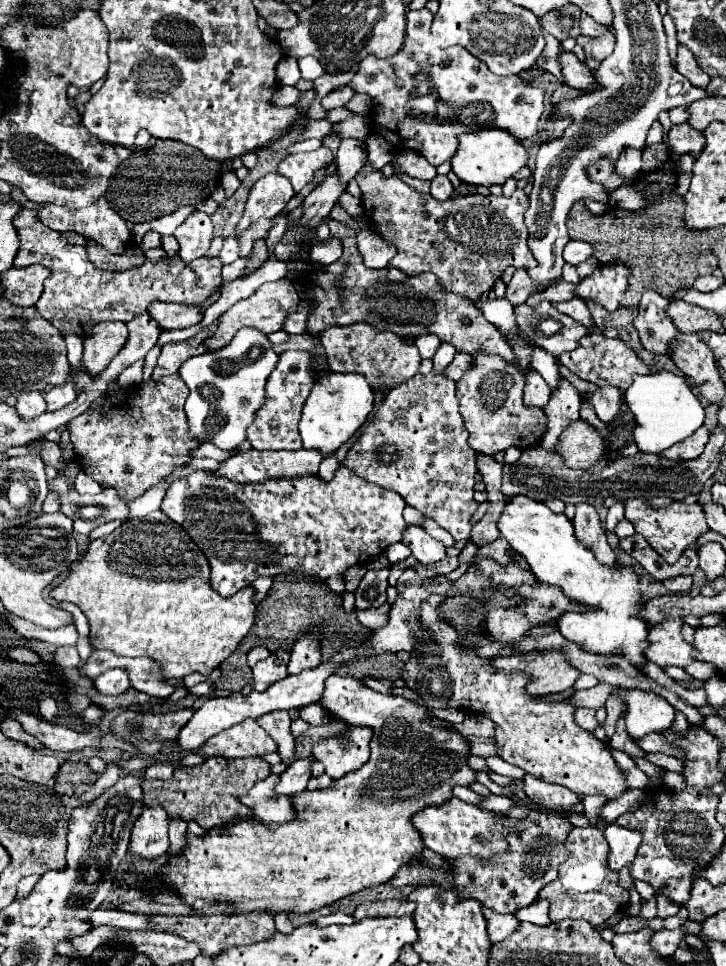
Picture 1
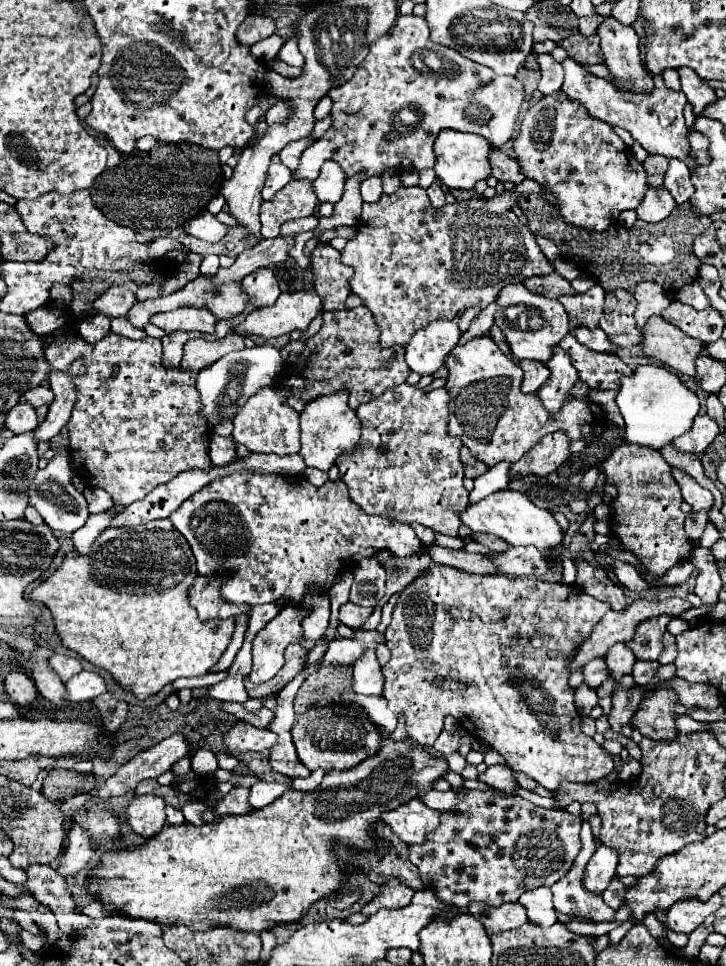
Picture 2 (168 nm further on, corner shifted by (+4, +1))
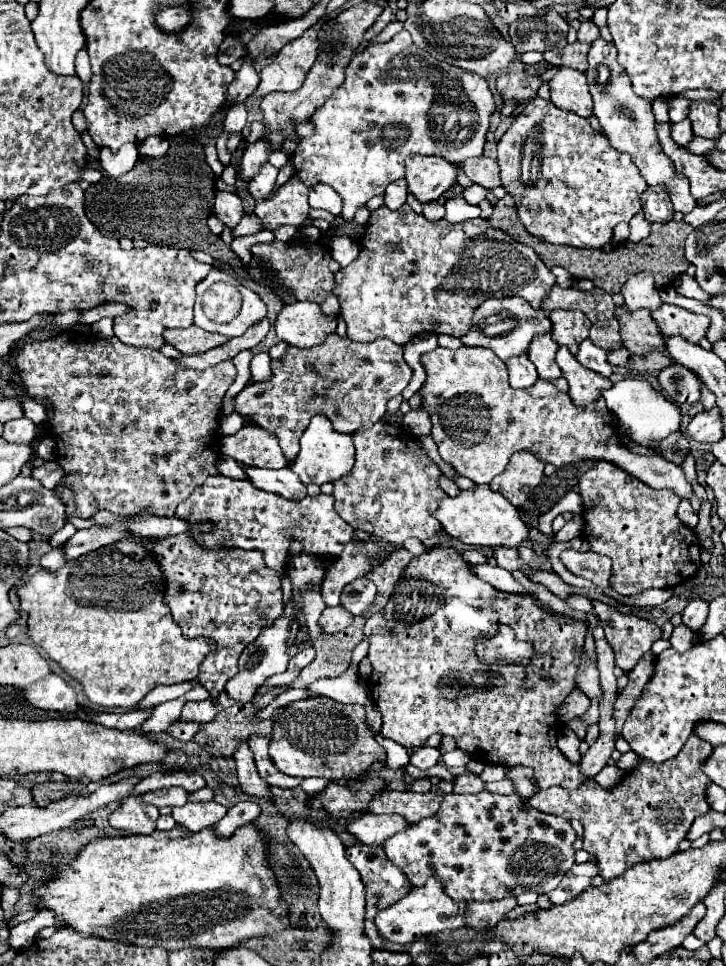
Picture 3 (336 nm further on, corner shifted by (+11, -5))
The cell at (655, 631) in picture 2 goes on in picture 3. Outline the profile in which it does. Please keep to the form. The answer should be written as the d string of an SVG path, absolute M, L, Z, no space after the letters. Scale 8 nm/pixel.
M591 600L591 604L603 622L605 638L615 652L615 664L623 670L633 670L643 654L651 650L653 642L661 638L661 628L651 620L621 614L601 600Z

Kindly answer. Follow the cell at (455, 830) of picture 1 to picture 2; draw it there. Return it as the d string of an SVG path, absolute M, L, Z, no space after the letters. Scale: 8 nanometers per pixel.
M410 800L400 808L384 812L384 816L380 816L380 822L392 828L392 832L398 834L402 842L422 844L426 840L426 834L434 832L440 824L440 814L442 812L424 806L420 800Z

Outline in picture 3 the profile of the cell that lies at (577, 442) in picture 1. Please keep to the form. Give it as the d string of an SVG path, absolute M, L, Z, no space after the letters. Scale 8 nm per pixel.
M517 452L511 456L505 472L495 476L489 484L495 492L503 494L513 506L523 506L533 488L543 480L543 470L547 462L533 452Z

